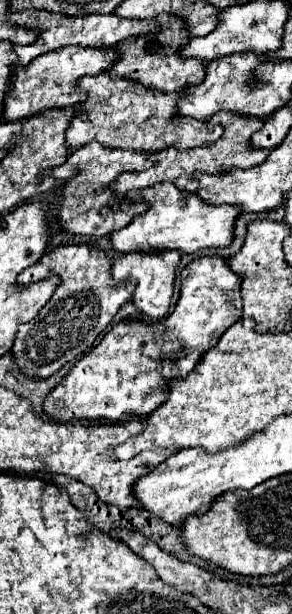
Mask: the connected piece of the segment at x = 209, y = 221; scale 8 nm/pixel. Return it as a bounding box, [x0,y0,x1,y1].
[111,182,243,254]

